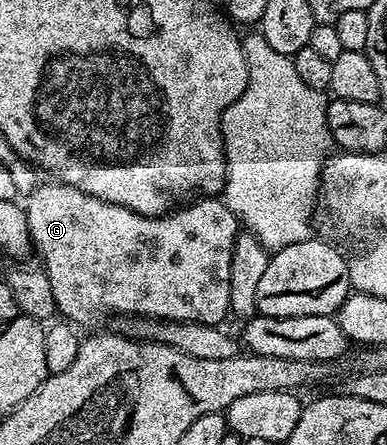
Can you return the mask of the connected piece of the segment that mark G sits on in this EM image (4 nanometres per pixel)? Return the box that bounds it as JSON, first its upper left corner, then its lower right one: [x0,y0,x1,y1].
[26,178,238,326]

